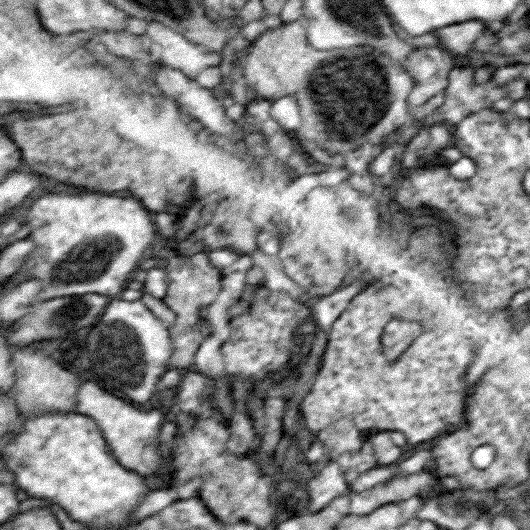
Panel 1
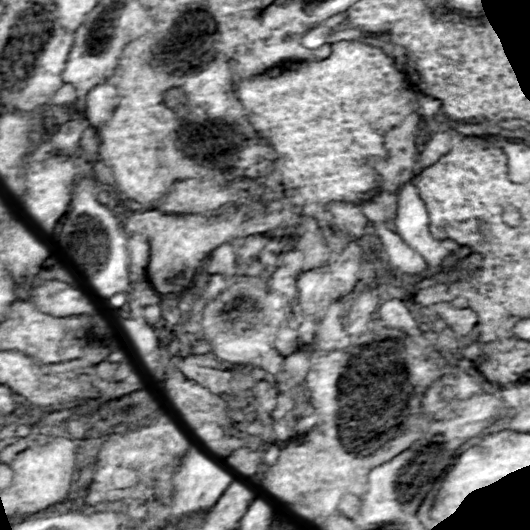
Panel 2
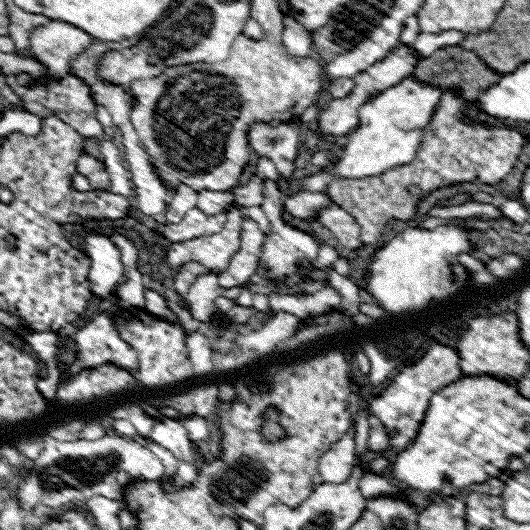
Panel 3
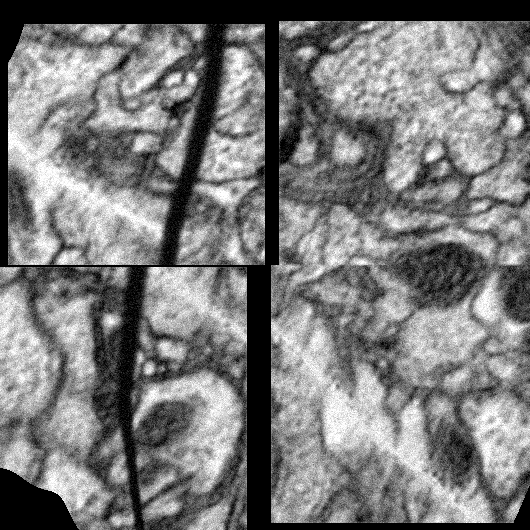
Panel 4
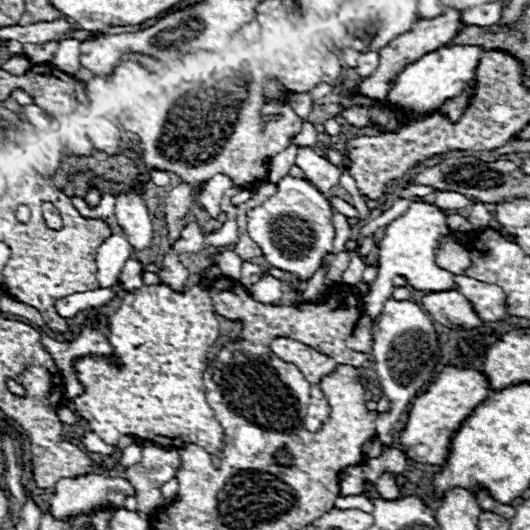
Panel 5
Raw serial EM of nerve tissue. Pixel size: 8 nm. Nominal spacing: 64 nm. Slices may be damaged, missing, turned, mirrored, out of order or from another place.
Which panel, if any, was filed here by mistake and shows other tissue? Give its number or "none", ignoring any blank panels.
none

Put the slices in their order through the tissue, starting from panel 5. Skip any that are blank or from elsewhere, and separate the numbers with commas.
5, 2, 3, 4, 1

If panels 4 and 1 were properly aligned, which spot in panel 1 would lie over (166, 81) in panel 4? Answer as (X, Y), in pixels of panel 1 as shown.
(386, 459)

